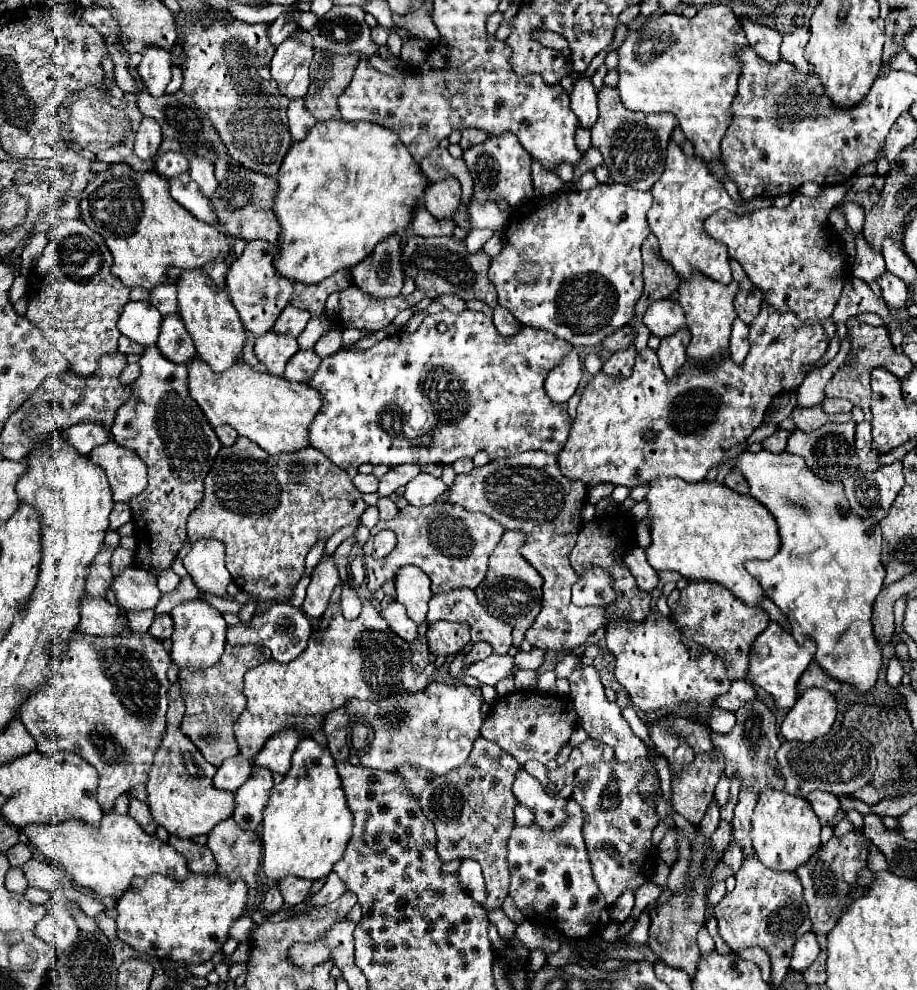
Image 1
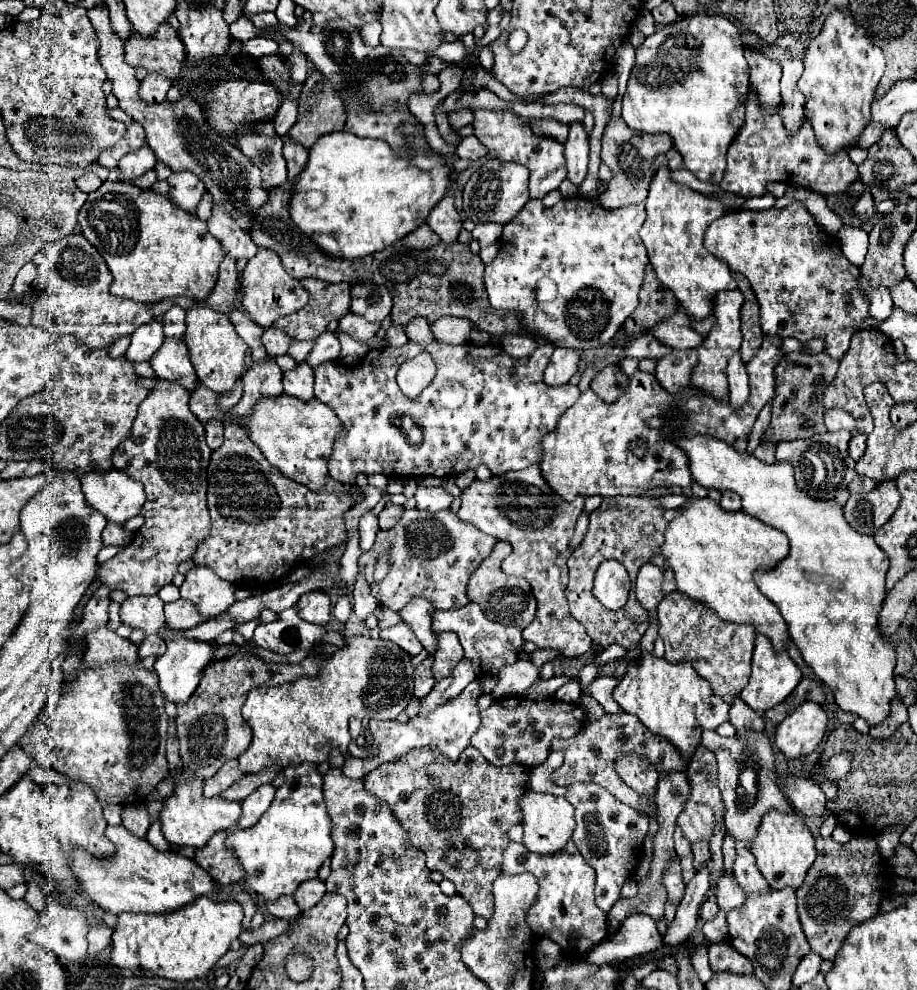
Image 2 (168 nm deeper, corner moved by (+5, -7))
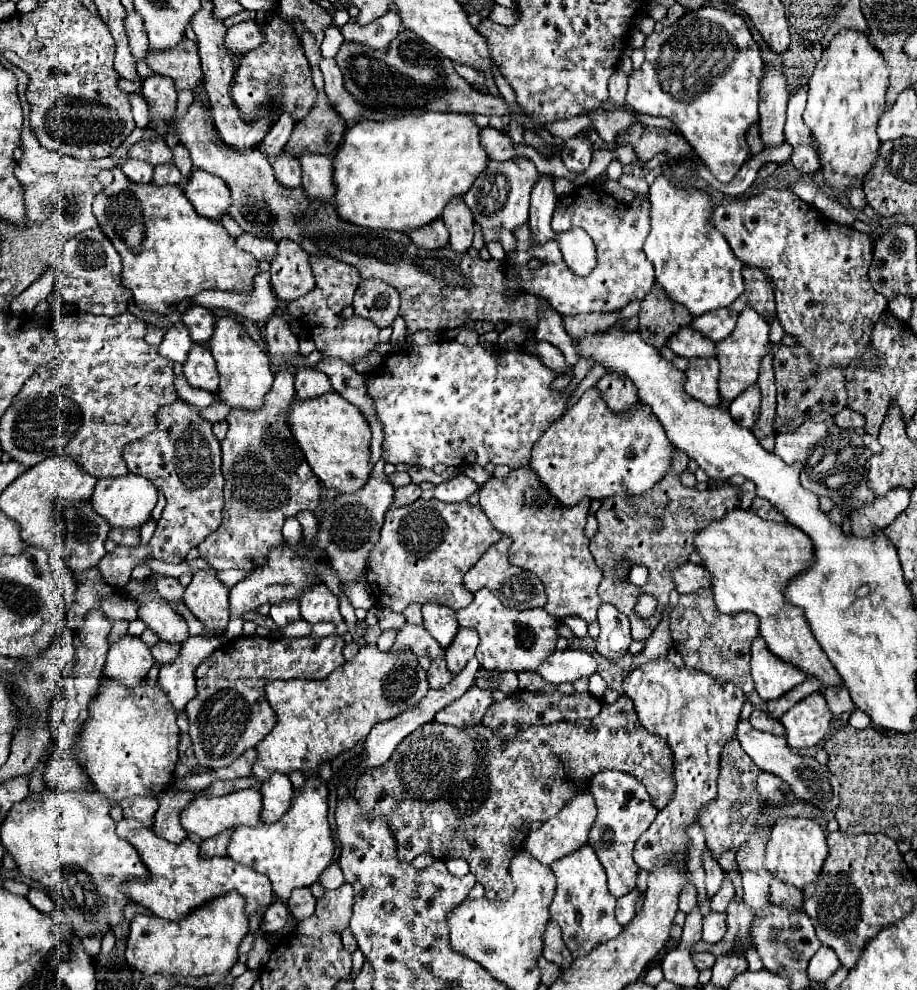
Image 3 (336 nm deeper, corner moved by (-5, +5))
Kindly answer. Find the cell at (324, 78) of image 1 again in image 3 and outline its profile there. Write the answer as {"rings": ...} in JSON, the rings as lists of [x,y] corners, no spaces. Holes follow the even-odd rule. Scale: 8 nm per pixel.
{"rings":[[[319,94],[305,120],[295,124],[285,152],[293,158],[301,158],[305,152],[331,156],[337,150],[343,132],[345,120],[327,104],[327,96]]]}

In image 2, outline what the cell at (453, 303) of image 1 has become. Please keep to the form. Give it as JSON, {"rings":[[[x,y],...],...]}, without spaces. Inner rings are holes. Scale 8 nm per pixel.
{"rings":[[[443,316],[441,320],[435,320],[431,324],[431,332],[437,340],[449,342],[449,344],[463,344],[463,342],[469,342],[471,322],[467,318]]]}

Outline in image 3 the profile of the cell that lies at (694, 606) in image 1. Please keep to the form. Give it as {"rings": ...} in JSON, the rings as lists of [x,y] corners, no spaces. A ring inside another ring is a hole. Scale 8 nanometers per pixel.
{"rings":[[[701,588],[693,594],[681,594],[679,604],[671,612],[671,638],[673,648],[683,656],[689,668],[705,672],[721,682],[733,682],[745,694],[753,692],[753,680],[749,674],[749,648],[751,640],[759,634],[759,618],[749,612],[721,614],[715,608],[713,592]]]}

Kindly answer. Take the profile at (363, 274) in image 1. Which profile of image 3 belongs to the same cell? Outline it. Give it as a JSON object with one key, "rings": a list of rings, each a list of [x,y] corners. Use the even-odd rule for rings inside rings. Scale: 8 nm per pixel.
{"rings":[[[363,280],[353,298],[355,316],[387,328],[399,314],[399,294],[383,280]]]}

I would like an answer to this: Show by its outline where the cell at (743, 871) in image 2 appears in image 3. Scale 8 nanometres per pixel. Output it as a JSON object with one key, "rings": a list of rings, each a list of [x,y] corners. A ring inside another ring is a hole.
{"rings":[[[773,880],[771,884],[771,904],[787,908],[787,910],[801,910],[803,908],[803,892],[797,888],[791,888],[779,880]]]}

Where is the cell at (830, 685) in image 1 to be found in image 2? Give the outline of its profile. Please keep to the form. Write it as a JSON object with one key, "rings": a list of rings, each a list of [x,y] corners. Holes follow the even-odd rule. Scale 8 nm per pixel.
{"rings":[[[803,678],[799,682],[799,686],[793,690],[793,694],[783,702],[779,704],[777,708],[771,708],[769,712],[765,712],[767,720],[771,720],[773,724],[779,724],[785,716],[789,716],[801,702],[807,702],[807,700],[813,700],[817,704],[823,704],[825,702],[825,690],[823,690],[823,684],[813,680],[813,678]]]}

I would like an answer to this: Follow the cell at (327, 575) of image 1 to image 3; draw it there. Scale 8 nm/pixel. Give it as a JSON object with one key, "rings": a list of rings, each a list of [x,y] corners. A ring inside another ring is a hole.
{"rings":[[[315,584],[315,588],[303,592],[299,608],[301,608],[301,618],[305,622],[309,624],[333,622],[337,636],[343,636],[347,632],[347,626],[339,614],[339,600],[335,594],[327,590],[325,584]]]}

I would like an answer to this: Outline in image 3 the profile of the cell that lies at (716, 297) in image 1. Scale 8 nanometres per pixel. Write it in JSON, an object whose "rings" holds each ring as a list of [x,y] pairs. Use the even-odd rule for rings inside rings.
{"rings":[[[747,306],[739,314],[737,326],[731,332],[731,336],[727,336],[725,340],[721,340],[717,344],[717,360],[721,364],[719,394],[721,394],[723,402],[733,402],[743,390],[747,390],[751,384],[757,382],[759,364],[761,364],[763,356],[767,356],[769,348],[771,348],[771,340],[769,340],[769,324],[767,324],[767,320],[763,320],[763,316],[759,316],[753,308]]]}

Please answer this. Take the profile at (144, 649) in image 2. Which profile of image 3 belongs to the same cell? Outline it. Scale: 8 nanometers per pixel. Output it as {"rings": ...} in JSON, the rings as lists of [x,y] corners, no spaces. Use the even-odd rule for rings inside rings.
{"rings":[[[159,642],[157,646],[151,648],[153,658],[155,658],[155,662],[157,662],[159,666],[165,666],[165,664],[173,662],[173,660],[179,656],[179,650],[181,650],[181,646],[177,646],[177,644],[167,644],[167,642]]]}

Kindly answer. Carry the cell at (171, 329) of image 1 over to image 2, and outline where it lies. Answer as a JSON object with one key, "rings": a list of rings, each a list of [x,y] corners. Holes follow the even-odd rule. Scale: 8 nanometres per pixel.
{"rings":[[[165,338],[161,348],[149,360],[157,378],[175,382],[187,390],[193,390],[197,384],[197,376],[193,372],[187,346],[183,340]]]}

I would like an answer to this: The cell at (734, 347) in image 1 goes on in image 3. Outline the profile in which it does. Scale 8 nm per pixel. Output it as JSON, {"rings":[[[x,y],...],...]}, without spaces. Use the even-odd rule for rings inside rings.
{"rings":[[[753,384],[747,392],[739,394],[729,404],[731,418],[743,428],[753,428],[755,426],[755,422],[759,418],[759,408],[761,408],[761,396],[759,396],[759,386],[757,384]]]}

